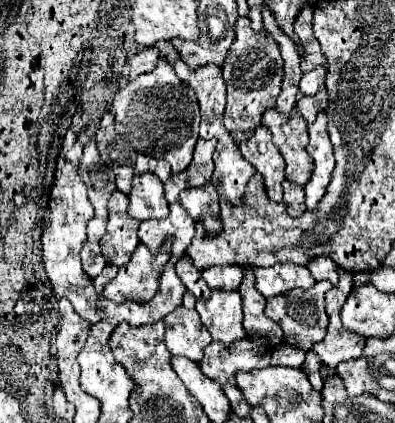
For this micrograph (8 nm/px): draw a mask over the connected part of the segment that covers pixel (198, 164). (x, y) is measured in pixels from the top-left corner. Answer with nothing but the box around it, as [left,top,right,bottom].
[165,139,215,203]

